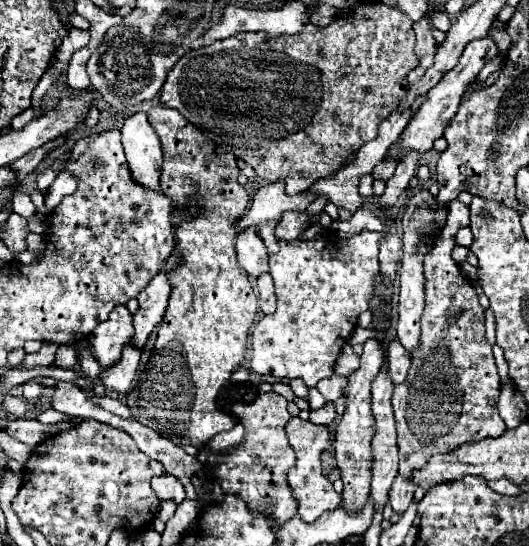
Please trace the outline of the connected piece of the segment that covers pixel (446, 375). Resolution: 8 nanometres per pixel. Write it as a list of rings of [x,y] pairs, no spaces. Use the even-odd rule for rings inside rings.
[[[454,199],[440,239],[424,255],[426,309],[422,315],[422,345],[414,355],[418,361],[412,361],[408,381],[396,385],[392,395],[400,451],[400,471],[390,493],[390,505],[396,513],[408,509],[418,487],[412,481],[412,473],[424,467],[434,453],[452,453],[456,445],[500,437],[506,431],[496,409],[500,377],[492,347],[484,337],[484,309],[478,303],[474,285],[460,273],[458,263],[452,259],[454,235],[468,225],[470,207]]]

